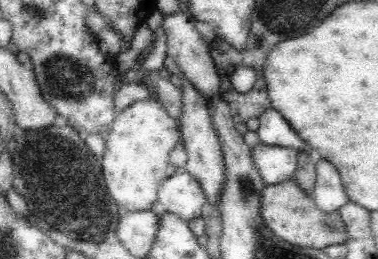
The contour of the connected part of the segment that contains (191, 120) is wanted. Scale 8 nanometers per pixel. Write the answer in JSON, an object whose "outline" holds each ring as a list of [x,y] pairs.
{"outline":[[[183,80],[179,84],[182,100],[182,112],[180,114],[178,127],[181,133],[181,141],[186,148],[188,159],[185,170],[193,177],[204,190],[207,203],[215,205],[225,180],[223,153],[220,142],[213,128],[206,98],[197,92],[197,89],[188,81]]]}

